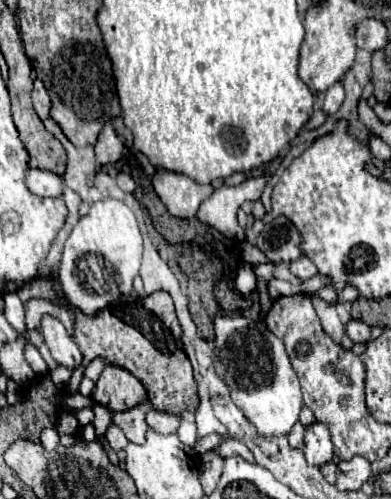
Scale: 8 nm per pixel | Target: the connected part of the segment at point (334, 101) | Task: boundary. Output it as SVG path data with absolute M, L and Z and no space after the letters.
M336 82L336 84L332 84L326 90L324 102L322 102L322 110L330 116L330 114L334 114L340 108L342 100L344 100L344 88L342 88L342 82Z

